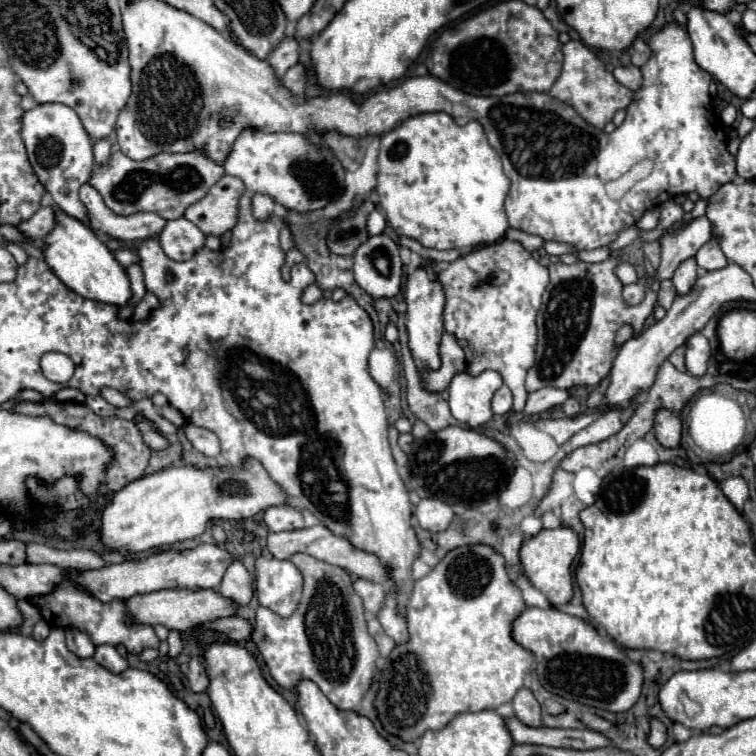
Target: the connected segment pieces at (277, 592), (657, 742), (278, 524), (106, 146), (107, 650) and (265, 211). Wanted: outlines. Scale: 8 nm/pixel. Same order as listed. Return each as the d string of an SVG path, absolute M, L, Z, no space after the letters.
M258 558L256 560L256 598L260 606L280 616L290 616L302 598L302 574L290 560Z
M652 720L652 722L650 722L650 738L648 738L648 742L650 742L654 748L660 748L660 746L666 742L666 738L668 738L666 726L664 726L662 722L658 722L658 720Z
M270 506L270 508L266 508L264 522L266 522L268 530L272 530L272 532L304 528L302 514L292 506Z
M104 138L104 140L94 140L94 164L96 166L104 166L106 160L110 158L110 138Z
M104 644L104 646L96 646L94 660L96 660L100 666L104 666L106 670L110 670L112 674L122 674L122 672L128 668L126 658L120 656L120 654L116 652L114 646L108 646L108 644Z
M252 194L252 214L256 220L268 220L274 212L274 200L268 194Z

